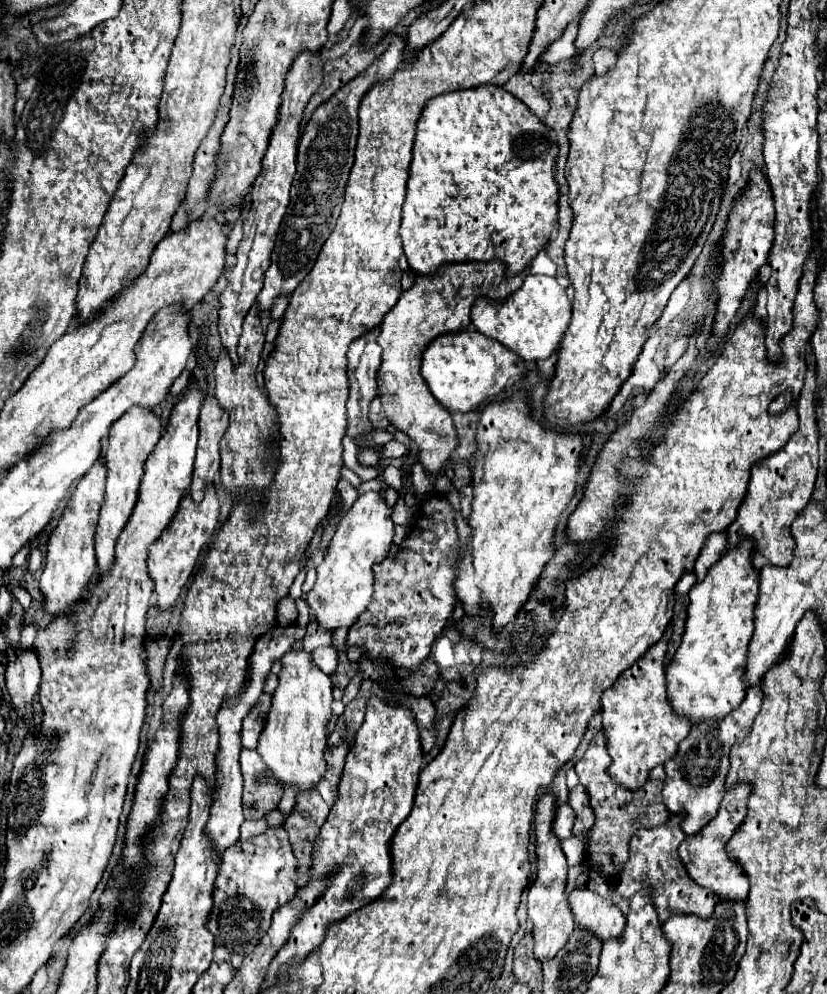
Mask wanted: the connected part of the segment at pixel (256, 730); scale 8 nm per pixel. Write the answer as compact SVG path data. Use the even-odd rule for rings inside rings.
M262 693L260 699L258 699L258 703L250 709L250 713L244 719L244 727L242 727L242 747L256 749L258 737L260 737L260 733L264 729L266 715L270 711L270 705L272 705L272 695Z

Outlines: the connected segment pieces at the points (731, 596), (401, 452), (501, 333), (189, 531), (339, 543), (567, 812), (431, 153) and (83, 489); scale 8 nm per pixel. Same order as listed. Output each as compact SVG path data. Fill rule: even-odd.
M744 539L738 547L728 547L724 555L718 559L714 567L710 567L704 581L694 583L690 589L690 607L686 619L686 633L670 667L666 669L668 679L668 699L674 711L682 717L688 717L692 723L700 719L722 719L726 717L742 699L746 697L746 683L742 683L742 667L746 667L746 651L750 643L750 635L754 633L754 603L758 601L758 571L754 571L754 563L750 559L750 551L754 551L754 543Z
M390 441L390 443L386 443L382 453L384 453L386 459L400 459L400 457L404 457L408 453L408 447L398 443L398 441Z
M528 275L524 285L508 299L476 299L470 311L472 325L486 337L500 341L524 361L548 359L550 353L560 345L562 335L570 323L570 301L564 287L556 277Z
M212 485L206 487L206 497L202 499L202 503L192 503L190 495L184 495L166 531L158 537L158 541L154 541L148 547L148 571L150 577L154 579L156 603L160 609L170 609L176 603L182 587L188 583L196 567L202 547L208 543L208 539L212 537L218 525L218 513L220 513L220 505L216 497L216 489Z
M366 491L360 493L354 505L344 513L336 525L336 533L328 545L322 565L318 565L318 579L308 593L308 605L316 615L320 627L334 631L338 627L350 627L358 619L374 593L372 565L382 563L392 545L394 523L390 519L392 507L386 503L384 493Z
M562 803L556 811L554 819L554 835L564 841L566 837L572 837L572 823L574 823L574 809L568 803Z
M480 85L476 89L466 89L466 91L454 91L454 93L444 93L434 97L432 101L426 103L418 129L416 129L416 143L414 143L414 159L410 163L410 179L408 179L408 195L402 207L402 229L400 237L404 243L404 253L408 257L408 265L412 271L420 275L430 275L436 271L436 267L444 263L462 263L462 261L492 261L500 259L506 263L508 275L518 275L522 273L532 259L538 255L538 251L544 249L544 245L550 241L552 227L558 219L558 187L554 181L554 159L558 155L558 145L550 141L548 137L548 127L542 125L542 121L514 95L510 95L504 87L494 87L494 85Z
M98 457L98 463L86 471L86 475L78 481L72 497L62 509L58 525L52 529L46 547L46 565L40 579L40 589L46 597L46 609L52 615L64 615L68 609L82 599L84 587L90 585L96 571L94 557L94 533L98 523L98 511L104 499L104 483L106 483L106 463Z

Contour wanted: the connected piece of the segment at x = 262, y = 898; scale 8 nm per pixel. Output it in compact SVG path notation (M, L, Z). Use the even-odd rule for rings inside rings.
M284 827L268 829L246 841L236 841L224 851L220 873L214 883L214 909L206 925L216 937L216 963L228 961L234 969L240 969L244 955L248 955L268 931L272 913L298 891L296 879L296 859Z

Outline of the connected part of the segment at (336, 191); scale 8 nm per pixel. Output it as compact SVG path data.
M392 35L388 49L368 69L364 69L360 75L340 87L328 101L324 101L306 123L298 145L298 171L292 183L290 205L278 231L276 247L272 251L272 263L264 277L264 287L258 295L260 309L270 309L276 297L290 295L294 287L310 273L310 267L314 267L314 259L318 257L318 251L334 229L340 207L344 203L344 187L354 163L354 147L358 139L360 101L374 83L390 79L394 71L402 67L404 51L406 39Z

